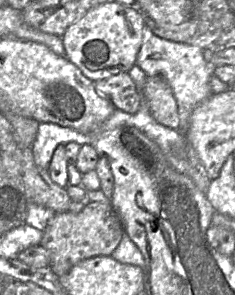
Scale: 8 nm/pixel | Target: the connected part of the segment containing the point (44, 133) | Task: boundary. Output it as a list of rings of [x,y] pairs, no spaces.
[[[41,122],[32,146],[34,161],[37,166],[48,170],[53,153],[58,145],[76,142],[82,146],[92,144],[92,140],[94,140],[94,136],[81,133],[70,127]]]

